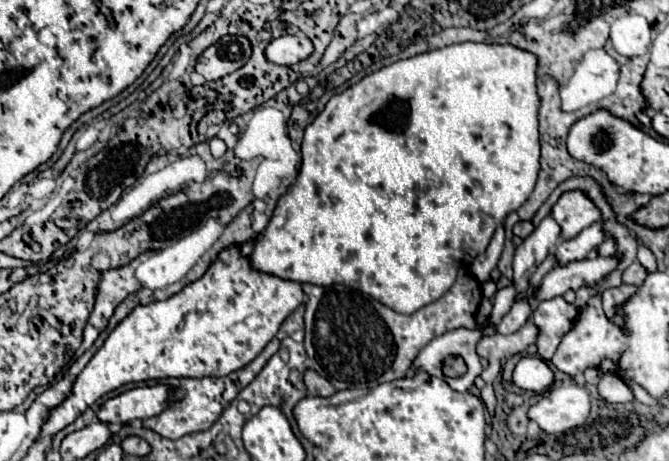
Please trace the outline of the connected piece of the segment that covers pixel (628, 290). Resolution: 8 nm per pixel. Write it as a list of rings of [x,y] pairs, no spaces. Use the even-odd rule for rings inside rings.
[[[621,284],[617,288],[607,288],[601,292],[601,302],[603,302],[603,310],[607,312],[607,316],[617,322],[623,324],[623,318],[617,316],[617,304],[625,302],[633,292],[637,292],[637,286],[629,286],[629,284]]]

